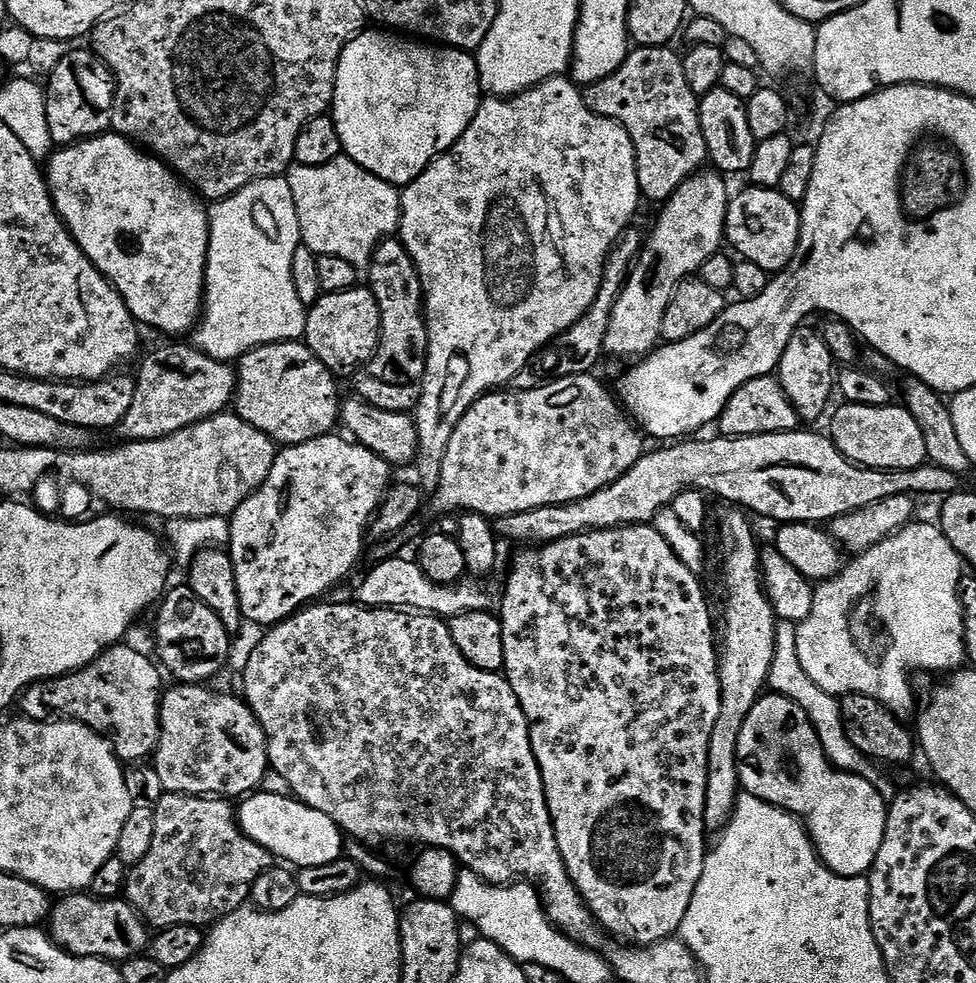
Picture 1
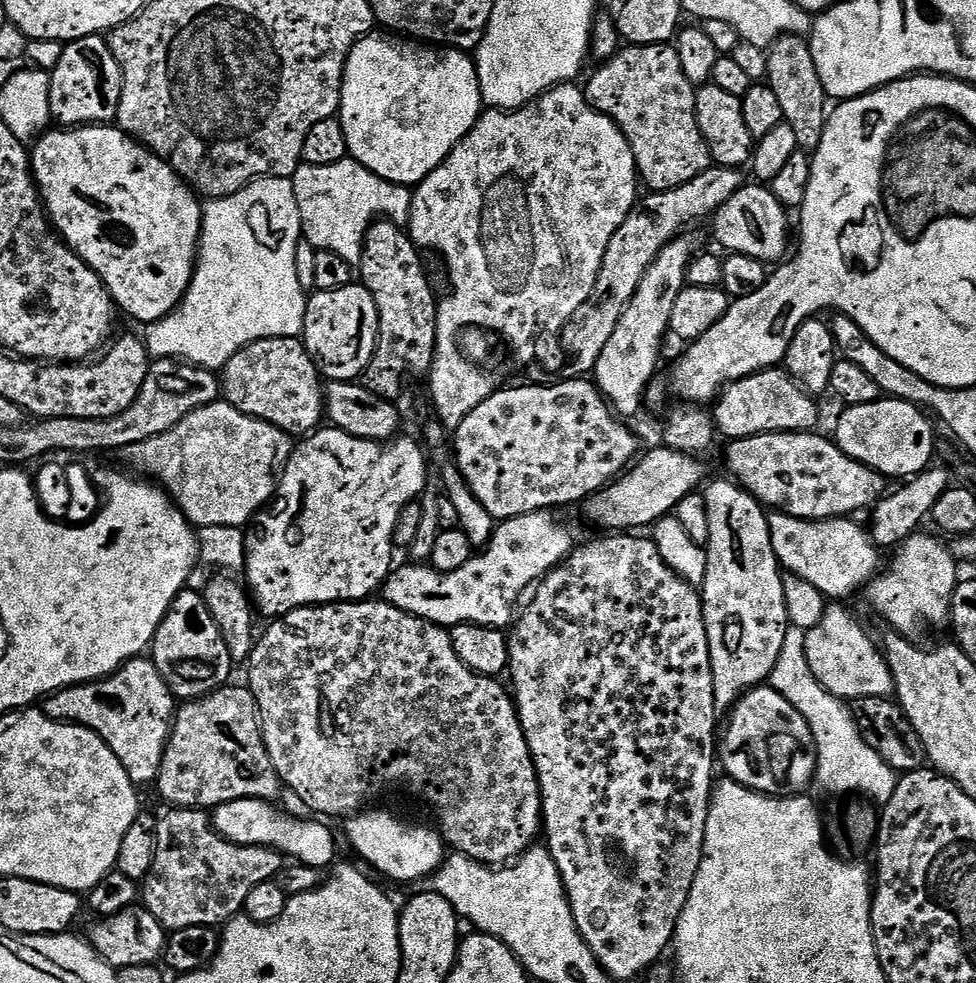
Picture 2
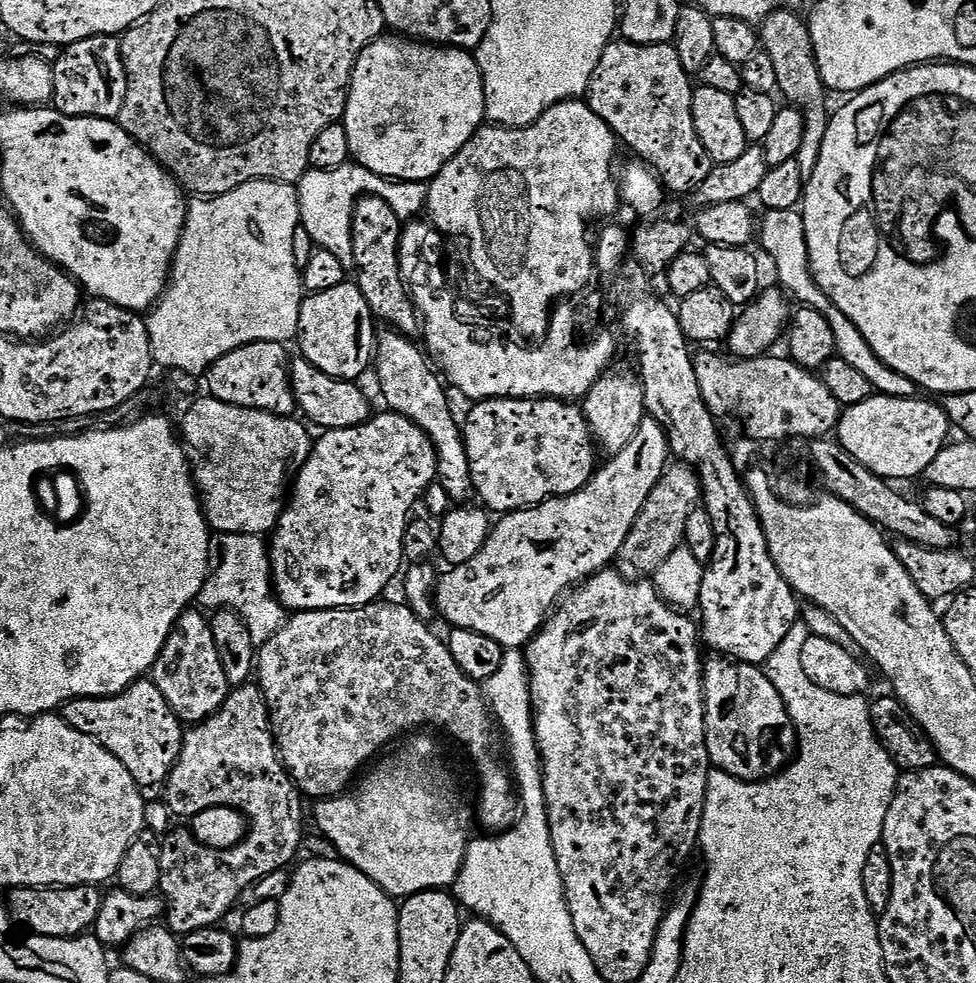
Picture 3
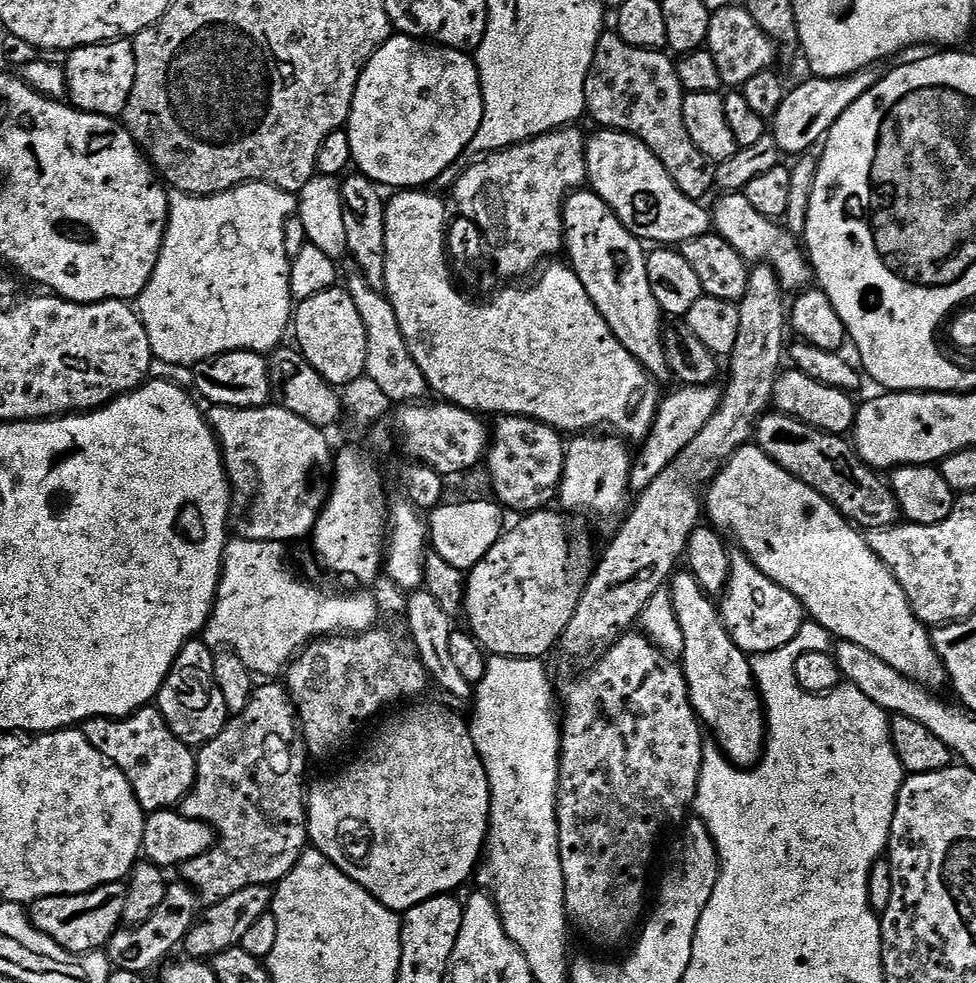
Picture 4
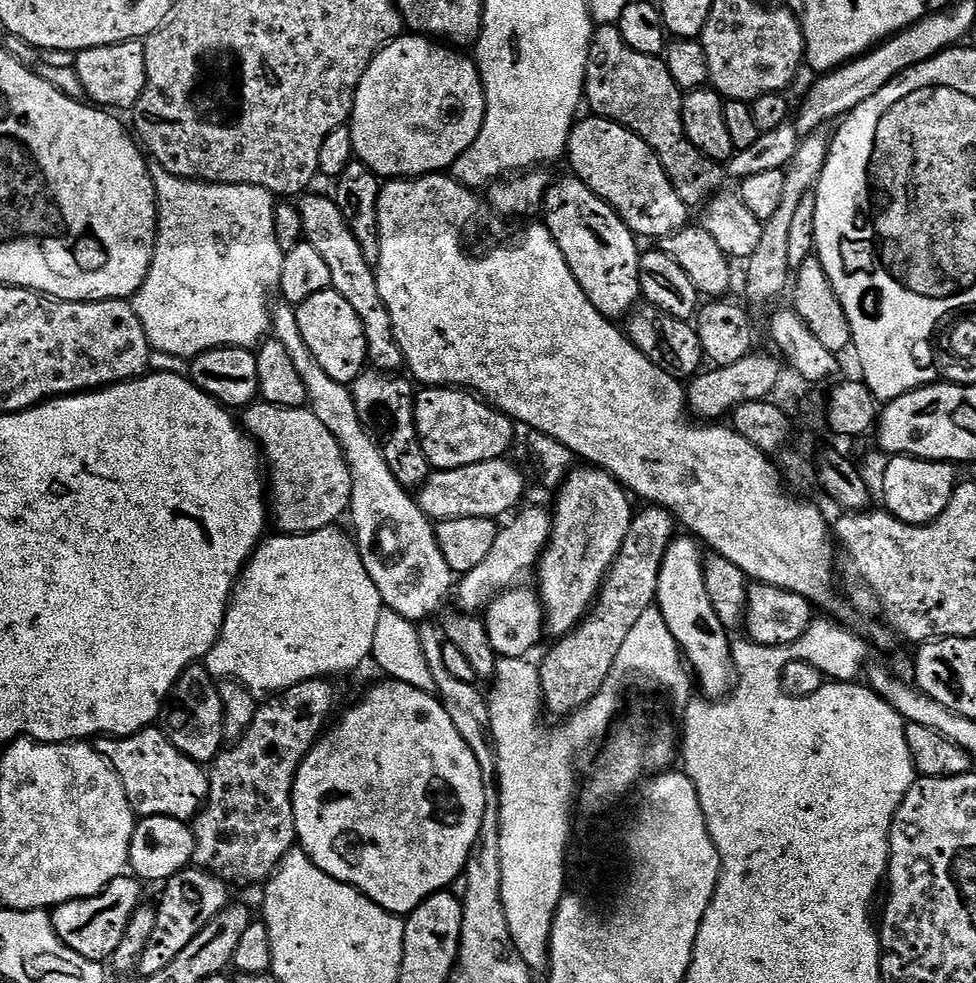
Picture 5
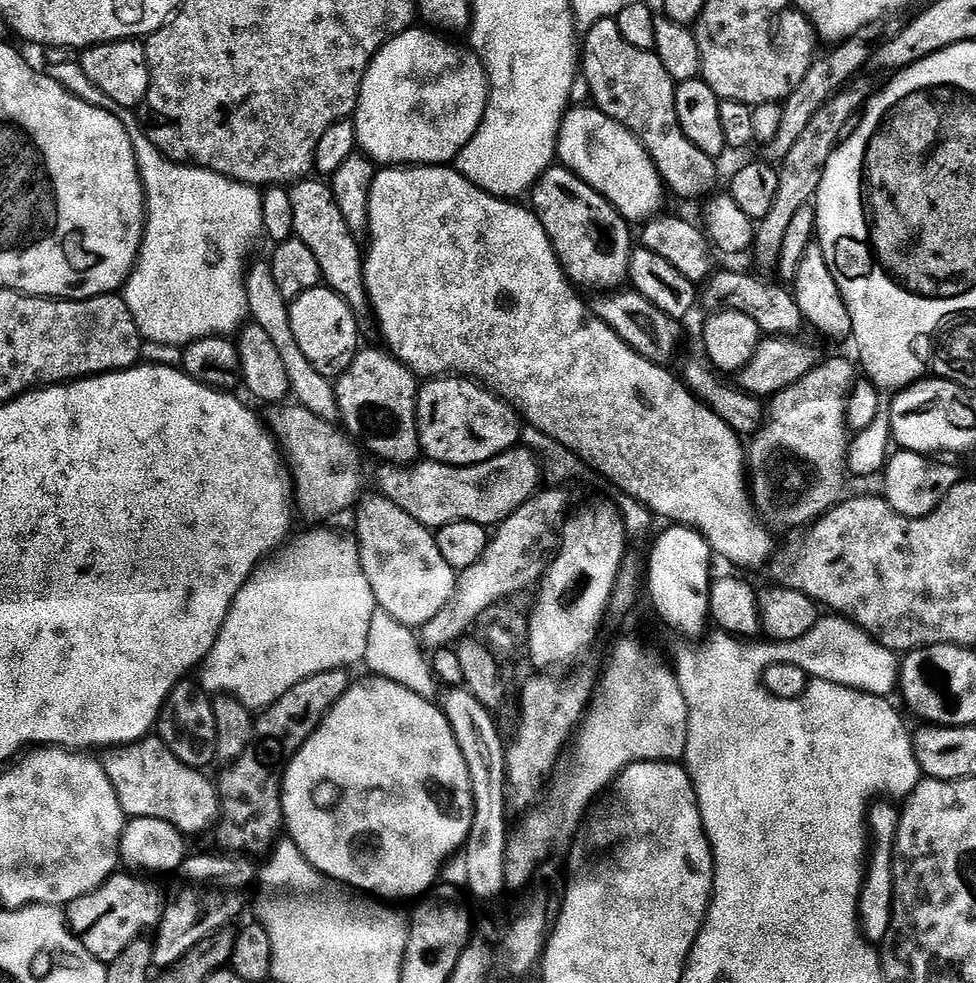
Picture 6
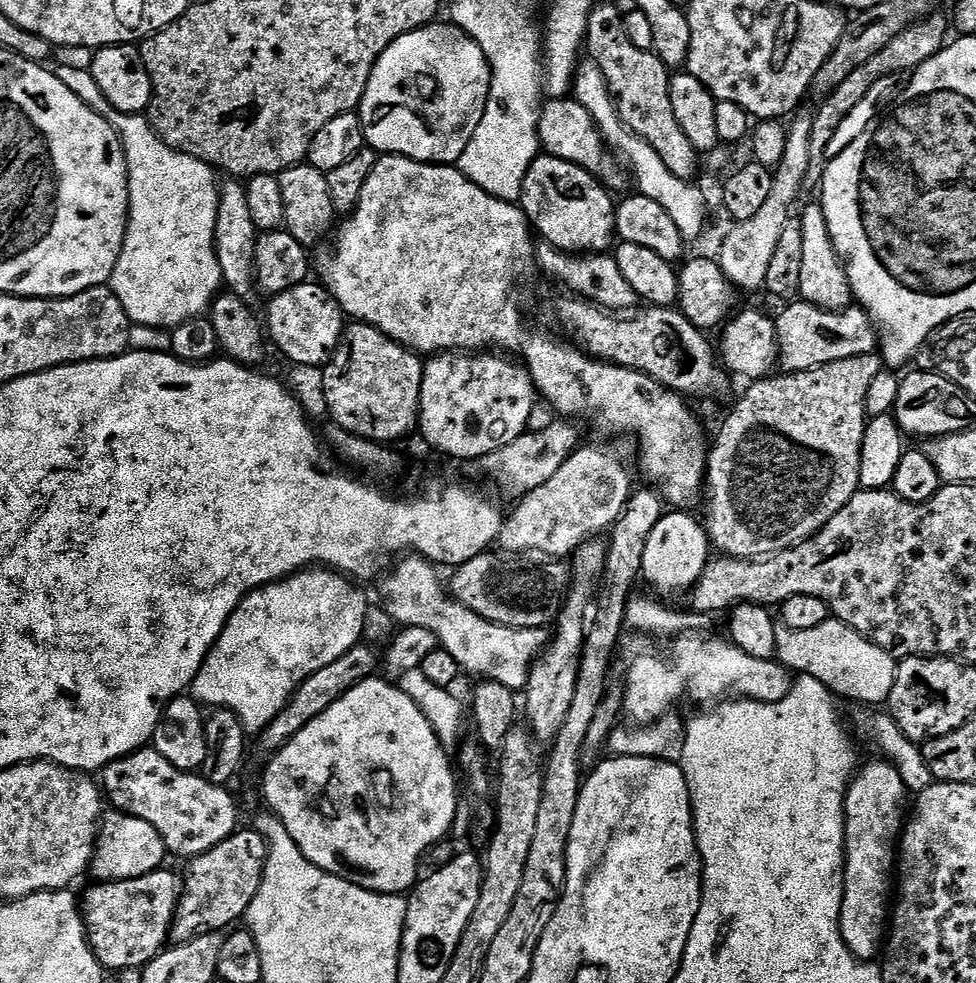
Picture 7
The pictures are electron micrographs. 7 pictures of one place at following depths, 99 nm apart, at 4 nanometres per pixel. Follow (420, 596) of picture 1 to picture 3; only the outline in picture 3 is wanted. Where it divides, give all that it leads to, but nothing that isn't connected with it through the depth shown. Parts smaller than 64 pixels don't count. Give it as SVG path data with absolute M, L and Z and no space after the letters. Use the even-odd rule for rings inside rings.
M646 418L640 424L640 429L634 434L634 438L630 438L630 442L626 442L626 446L621 452L615 453L611 457L612 460L608 465L597 467L593 477L589 480L588 485L579 488L574 494L569 496L555 496L552 500L548 500L545 504L535 504L533 508L523 508L520 512L509 512L501 515L500 520L495 521L494 527L489 531L486 542L482 546L482 550L478 550L478 554L474 554L474 558L470 558L470 562L462 562L461 564L449 567L448 573L441 575L436 582L436 612L444 615L449 620L452 628L465 628L466 630L474 630L478 634L486 634L486 638L494 638L494 642L498 642L505 650L520 650L527 646L534 637L538 635L540 629L543 628L545 620L552 615L554 609L561 603L562 597L569 590L575 589L577 585L593 576L596 572L605 571L609 567L608 564L612 559L619 557L623 550L623 544L626 542L627 535L630 534L631 528L635 524L635 520L639 516L639 512L646 505L646 500L651 491L658 486L658 482L663 478L663 474L670 465L670 449L668 447L668 436L664 433L664 428L656 420Z

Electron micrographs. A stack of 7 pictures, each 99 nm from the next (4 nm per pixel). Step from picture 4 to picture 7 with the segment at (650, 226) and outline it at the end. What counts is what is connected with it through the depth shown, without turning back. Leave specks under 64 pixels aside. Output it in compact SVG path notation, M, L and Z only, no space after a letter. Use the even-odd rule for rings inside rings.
M575 98L549 99L543 105L540 114L540 143L547 155L557 156L566 162L574 162L582 166L605 188L615 190L623 186L625 169L621 161L601 136L599 128L592 121L592 115Z

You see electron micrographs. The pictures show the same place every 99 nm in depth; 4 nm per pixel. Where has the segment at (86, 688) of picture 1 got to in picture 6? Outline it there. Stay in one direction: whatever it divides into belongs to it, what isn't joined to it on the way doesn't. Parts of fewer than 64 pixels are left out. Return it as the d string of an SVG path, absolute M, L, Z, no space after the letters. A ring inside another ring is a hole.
M158 738L135 740L133 744L109 748L103 753L102 763L114 786L114 794L118 794L118 802L125 817L158 818L162 822L170 822L170 826L174 826L188 838L206 831L208 827L211 829L220 819L220 794L217 785L213 781L211 784L201 769L186 766L178 758L174 758L172 751Z

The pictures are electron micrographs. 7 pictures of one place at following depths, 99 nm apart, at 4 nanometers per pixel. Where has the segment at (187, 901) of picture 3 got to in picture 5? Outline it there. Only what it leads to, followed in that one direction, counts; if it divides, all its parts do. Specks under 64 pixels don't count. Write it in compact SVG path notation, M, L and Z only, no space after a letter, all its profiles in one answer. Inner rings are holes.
M312 680L302 684L304 688L290 686L286 691L265 699L268 701L265 704L263 701L257 707L254 722L250 722L244 735L231 746L225 747L207 769L208 798L190 824L192 833L196 836L196 852L191 863L193 867L205 872L215 872L221 879L230 882L240 880L263 883L275 873L285 854L297 847L292 801L296 771L304 761L304 755L320 739L330 720L328 715L316 720L316 700L320 700L320 692L308 692L308 688L312 688ZM308 700L312 700L312 708L300 708L300 704L308 704ZM236 756L252 756L252 760L236 760Z

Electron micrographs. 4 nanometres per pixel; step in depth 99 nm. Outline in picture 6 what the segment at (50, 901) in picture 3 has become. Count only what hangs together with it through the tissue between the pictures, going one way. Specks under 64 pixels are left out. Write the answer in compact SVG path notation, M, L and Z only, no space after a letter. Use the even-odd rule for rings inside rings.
M136 874L120 875L112 875L102 886L98 886L90 894L82 894L82 898L74 898L74 902L66 906L68 927L82 942L82 946L86 946L90 955L106 966L114 958L118 958L122 950L126 950L126 946L160 925L166 903L165 893L160 893L158 885L151 884L148 880L139 880L136 877L139 875Z

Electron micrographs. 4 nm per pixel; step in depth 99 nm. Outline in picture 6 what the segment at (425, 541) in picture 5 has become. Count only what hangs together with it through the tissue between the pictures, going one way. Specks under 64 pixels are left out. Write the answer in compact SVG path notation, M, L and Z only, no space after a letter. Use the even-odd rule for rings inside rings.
M271 263L256 264L247 269L244 286L246 288L246 298L248 299L248 315L274 342L279 356L282 358L282 366L286 366L286 378L291 395L296 396L295 403L299 407L310 410L310 414L318 414L318 418L326 418L333 422L340 420L340 411L336 401L336 390L333 381L329 377L318 374L314 366L306 359L306 354L302 354L298 342L294 342L294 330L290 330L290 307L289 301L282 298L278 291L278 285L274 282ZM373 494L369 500L361 499L355 512L354 539L360 546L362 566L378 597L379 607L394 614L398 622L413 630L419 629L422 622L434 618L436 612L442 610L453 593L450 578L448 582L450 569L446 558L442 558L442 550L436 545L433 529L410 518L406 510L394 506L394 502L379 494Z

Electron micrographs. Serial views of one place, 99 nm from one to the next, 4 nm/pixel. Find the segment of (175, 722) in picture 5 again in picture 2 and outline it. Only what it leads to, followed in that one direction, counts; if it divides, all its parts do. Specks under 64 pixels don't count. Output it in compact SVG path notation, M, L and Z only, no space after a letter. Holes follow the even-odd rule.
M191 590L179 592L162 618L150 645L150 659L180 702L198 700L205 690L225 687L231 681L228 679L234 668L222 630L218 630L218 622L214 622L214 614L210 614L203 595Z

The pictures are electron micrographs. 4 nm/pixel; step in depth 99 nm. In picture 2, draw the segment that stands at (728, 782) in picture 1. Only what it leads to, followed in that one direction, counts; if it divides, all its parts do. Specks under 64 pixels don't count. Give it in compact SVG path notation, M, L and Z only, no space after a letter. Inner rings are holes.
M731 478L716 480L710 484L702 492L706 498L706 514L710 514L710 538L706 545L708 561L706 578L702 585L702 599L714 674L716 707L728 710L740 701L744 693L761 687L771 677L778 662L778 654L782 654L782 642L786 642L790 625L784 593L785 573L781 569L779 558L774 554L772 535L768 529L769 513L765 505Z

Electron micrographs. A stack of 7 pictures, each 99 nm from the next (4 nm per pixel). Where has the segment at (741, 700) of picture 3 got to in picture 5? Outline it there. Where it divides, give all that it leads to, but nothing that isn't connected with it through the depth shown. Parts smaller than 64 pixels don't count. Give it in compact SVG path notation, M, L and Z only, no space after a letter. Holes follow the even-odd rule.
M676 538L666 550L654 604L662 610L662 618L666 618L666 626L670 626L674 642L678 642L684 653L699 691L701 688L704 691L701 693L709 700L723 700L736 682L736 663L732 661L734 640L728 637L731 636L729 628L722 626L714 610L714 602L710 602L710 594L706 594L704 556L700 552L701 545L695 539L692 540Z

